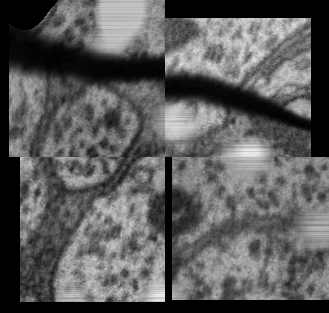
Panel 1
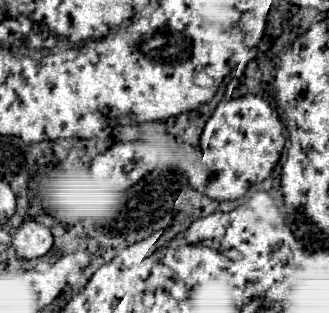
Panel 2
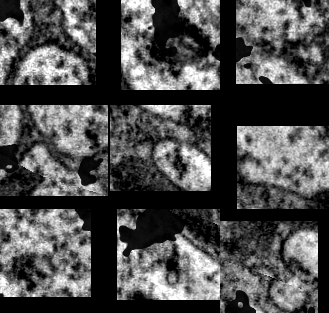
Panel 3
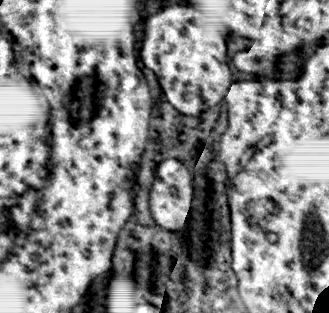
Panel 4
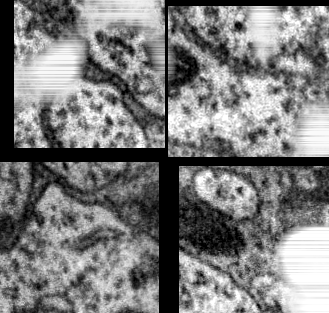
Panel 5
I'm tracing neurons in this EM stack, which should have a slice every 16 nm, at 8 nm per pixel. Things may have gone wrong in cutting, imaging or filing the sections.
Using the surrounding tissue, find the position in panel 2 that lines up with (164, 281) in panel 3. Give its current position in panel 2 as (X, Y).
(156, 307)

